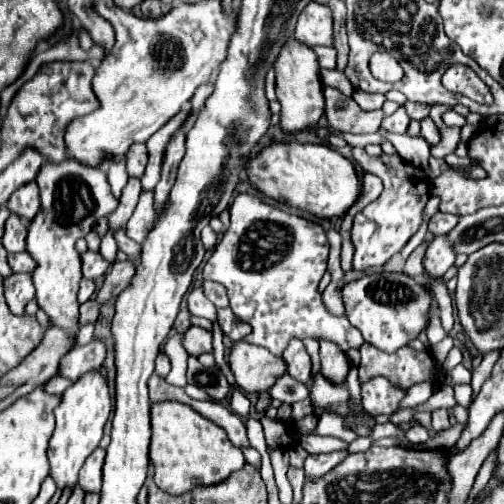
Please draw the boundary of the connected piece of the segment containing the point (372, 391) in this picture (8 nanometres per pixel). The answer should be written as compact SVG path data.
M376 377L362 385L362 401L368 415L392 415L404 395L404 389L394 389L394 385L390 385L384 377Z

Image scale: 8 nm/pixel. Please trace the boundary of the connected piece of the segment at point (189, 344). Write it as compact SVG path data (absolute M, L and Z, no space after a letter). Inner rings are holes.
M192 325L182 337L182 345L184 345L186 353L192 357L198 357L202 353L210 353L212 351L212 333L202 327Z

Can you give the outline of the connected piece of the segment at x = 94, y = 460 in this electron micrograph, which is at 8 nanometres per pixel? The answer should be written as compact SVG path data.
M94 449L92 455L80 469L78 485L84 493L100 493L102 487L102 463L104 463L104 449Z

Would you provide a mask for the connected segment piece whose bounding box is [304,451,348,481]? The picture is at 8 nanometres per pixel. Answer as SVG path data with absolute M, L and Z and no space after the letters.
M336 451L336 453L326 453L326 455L308 455L304 461L304 471L310 481L316 481L318 477L324 477L330 469L334 469L342 459L346 459L346 451Z

